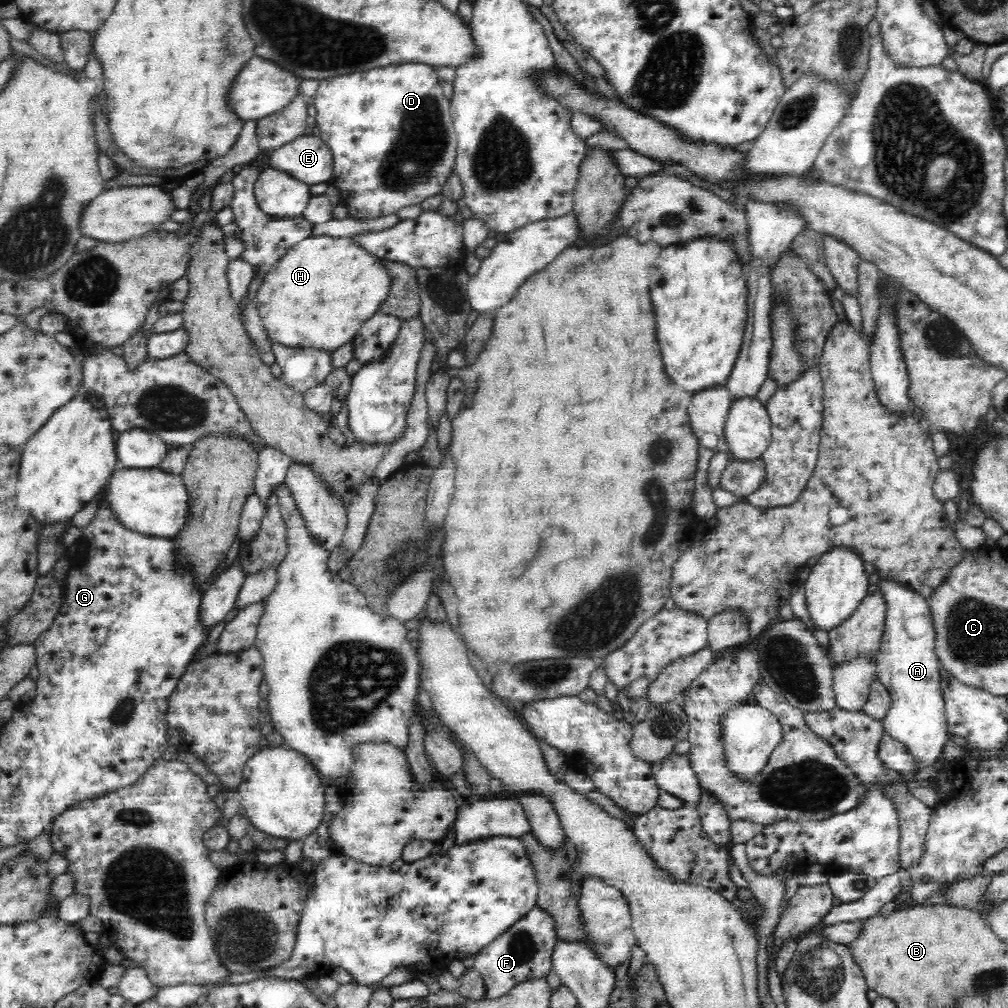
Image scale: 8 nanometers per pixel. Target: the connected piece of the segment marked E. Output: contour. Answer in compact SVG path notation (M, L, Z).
M302 135L271 151L269 166L310 186L322 182L329 184L333 156L320 136Z

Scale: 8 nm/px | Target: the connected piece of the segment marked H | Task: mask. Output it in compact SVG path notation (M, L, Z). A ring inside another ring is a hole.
M310 236L286 253L261 282L257 310L267 336L284 347L312 347L331 351L352 342L363 324L379 312L391 288L391 278L381 258L364 250L353 238Z

